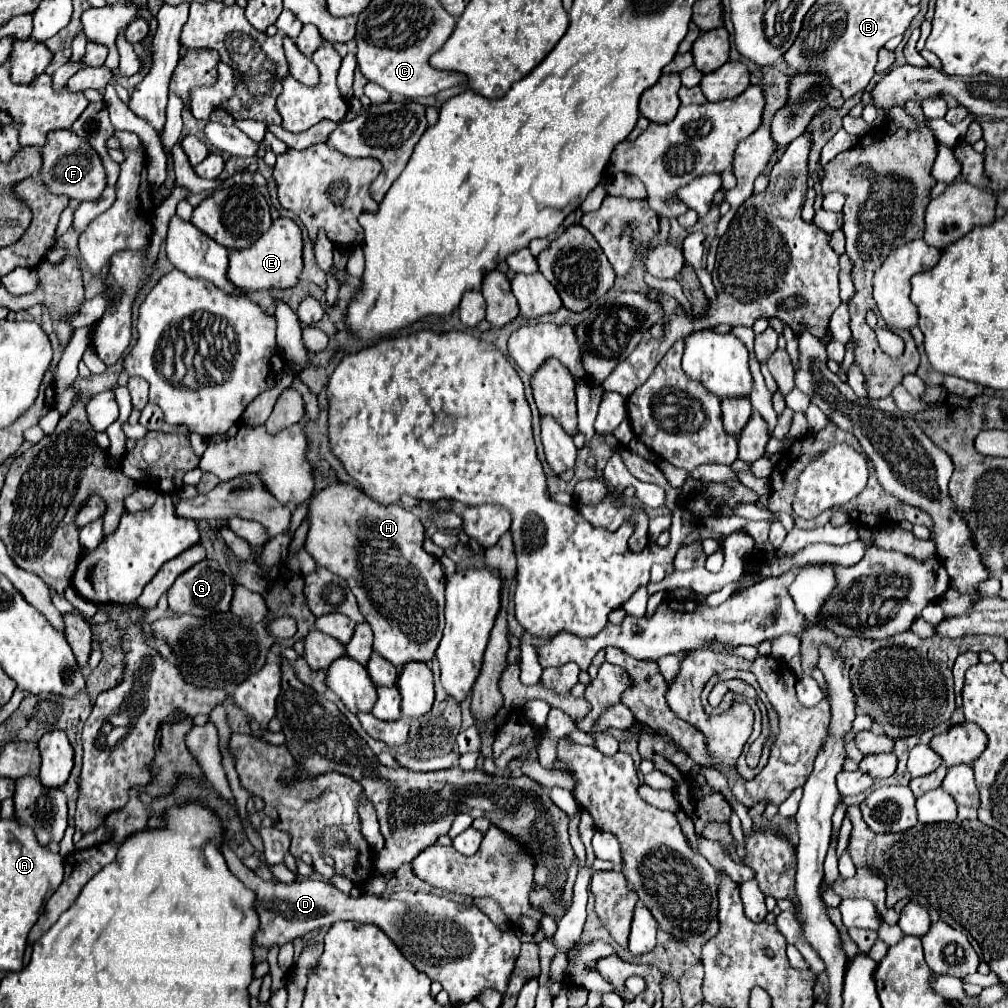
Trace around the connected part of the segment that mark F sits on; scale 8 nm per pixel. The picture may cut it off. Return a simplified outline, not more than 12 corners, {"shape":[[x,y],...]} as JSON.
{"shape":[[70,129],[48,133],[40,175],[50,193],[98,199],[98,153]]}

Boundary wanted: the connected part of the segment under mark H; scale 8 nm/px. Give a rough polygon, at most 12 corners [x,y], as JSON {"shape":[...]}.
{"shape":[[350,483],[304,549],[344,577],[396,669],[430,661],[446,575],[420,519]]}

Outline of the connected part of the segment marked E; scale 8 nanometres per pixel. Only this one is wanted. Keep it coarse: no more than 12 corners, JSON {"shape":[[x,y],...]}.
{"shape":[[288,217],[248,249],[230,251],[242,291],[294,287],[302,229]]}

